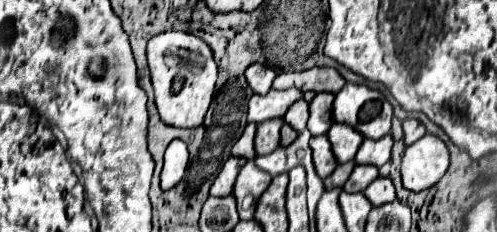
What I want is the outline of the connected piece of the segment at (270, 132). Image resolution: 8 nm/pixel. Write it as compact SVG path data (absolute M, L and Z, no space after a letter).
M270 119L270 121L258 125L256 139L254 139L254 147L256 147L258 155L268 155L280 145L280 127L282 127L282 123L284 123L282 119Z

